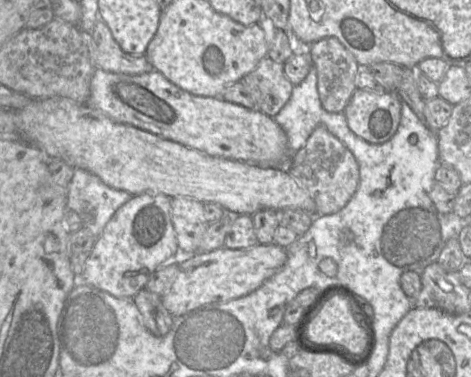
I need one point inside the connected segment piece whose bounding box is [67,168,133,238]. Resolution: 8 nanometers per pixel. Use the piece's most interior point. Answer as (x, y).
(95, 202)

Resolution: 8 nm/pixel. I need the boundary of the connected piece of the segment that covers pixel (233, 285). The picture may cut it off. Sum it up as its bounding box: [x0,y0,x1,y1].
[162,244,287,317]

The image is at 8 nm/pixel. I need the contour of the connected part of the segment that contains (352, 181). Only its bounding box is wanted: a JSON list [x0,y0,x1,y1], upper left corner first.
[285,124,359,215]

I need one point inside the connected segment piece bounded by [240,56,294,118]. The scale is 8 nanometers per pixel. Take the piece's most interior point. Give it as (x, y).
(267, 84)

